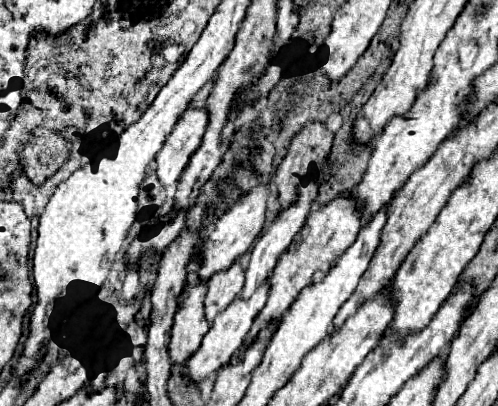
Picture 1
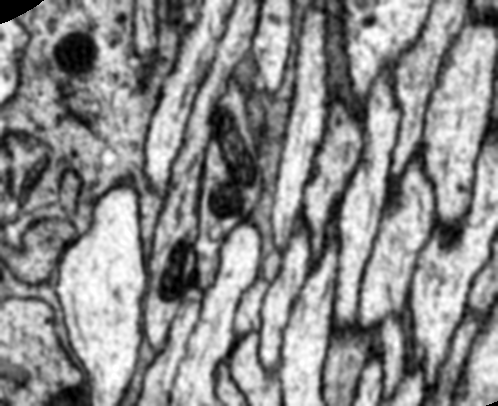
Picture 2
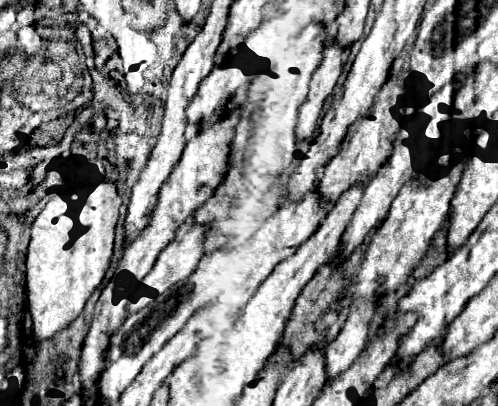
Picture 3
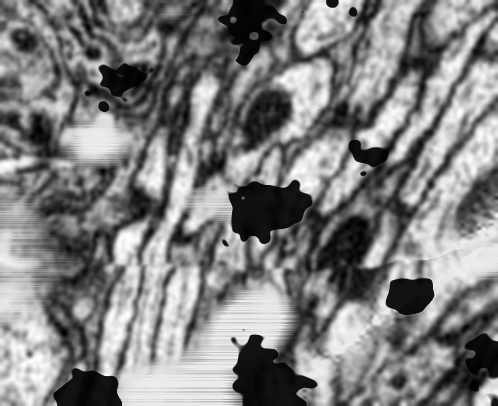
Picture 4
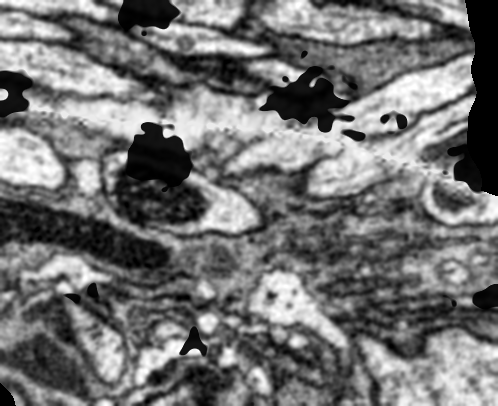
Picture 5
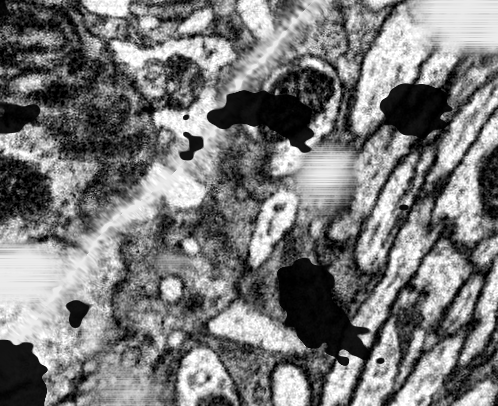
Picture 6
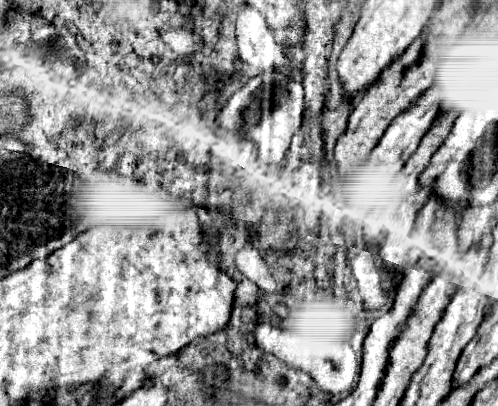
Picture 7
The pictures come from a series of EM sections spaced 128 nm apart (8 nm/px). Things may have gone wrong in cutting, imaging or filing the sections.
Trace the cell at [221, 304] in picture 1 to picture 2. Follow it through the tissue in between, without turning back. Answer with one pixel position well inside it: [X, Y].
[248, 319]

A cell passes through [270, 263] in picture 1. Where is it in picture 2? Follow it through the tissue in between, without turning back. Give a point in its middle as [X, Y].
[305, 137]

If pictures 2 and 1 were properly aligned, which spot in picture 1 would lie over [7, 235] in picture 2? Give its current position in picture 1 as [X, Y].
[13, 140]

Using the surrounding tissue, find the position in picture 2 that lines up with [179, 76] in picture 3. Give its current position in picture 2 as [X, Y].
[134, 102]

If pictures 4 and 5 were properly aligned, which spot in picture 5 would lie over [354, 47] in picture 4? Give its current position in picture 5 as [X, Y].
[63, 129]

